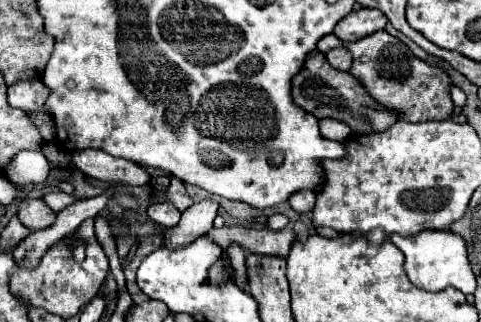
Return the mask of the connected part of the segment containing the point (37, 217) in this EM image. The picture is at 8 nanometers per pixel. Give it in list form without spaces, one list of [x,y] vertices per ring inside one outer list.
[[[25,199],[25,201],[19,205],[17,217],[19,217],[19,221],[21,221],[29,231],[39,231],[39,229],[51,227],[57,215],[55,215],[53,209],[49,209],[49,207],[45,205],[45,201],[41,201],[41,199]]]

